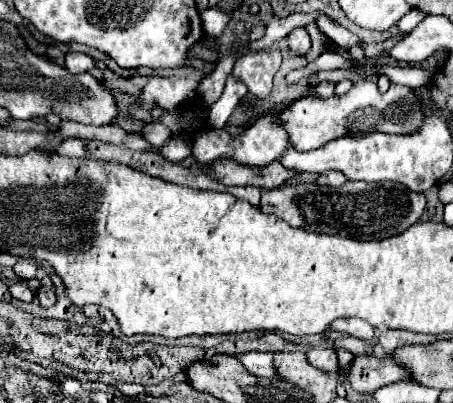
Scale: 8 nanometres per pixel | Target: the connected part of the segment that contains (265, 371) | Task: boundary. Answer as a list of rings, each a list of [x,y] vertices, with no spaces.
[[[248,351],[236,357],[238,363],[256,377],[272,377],[272,355],[270,353],[256,353],[256,351]]]

